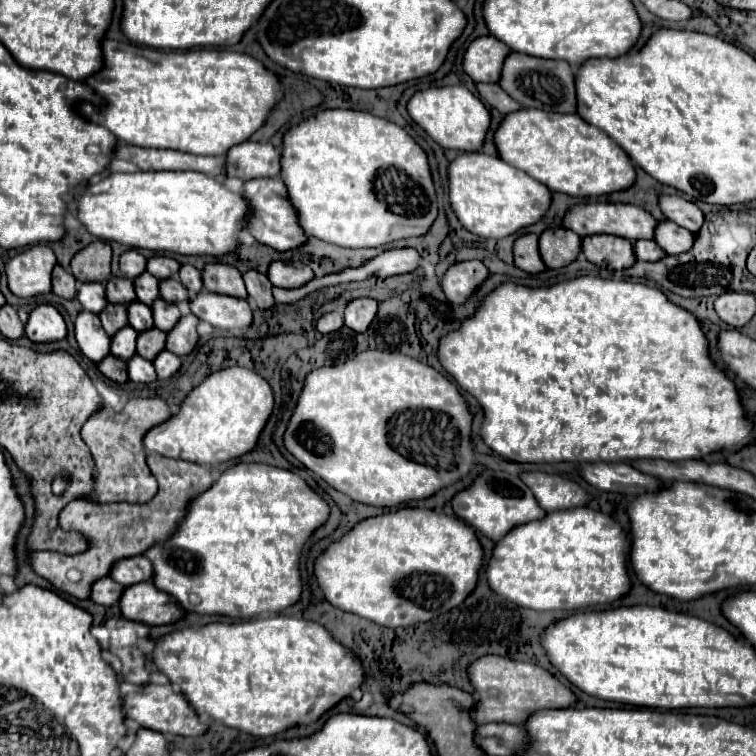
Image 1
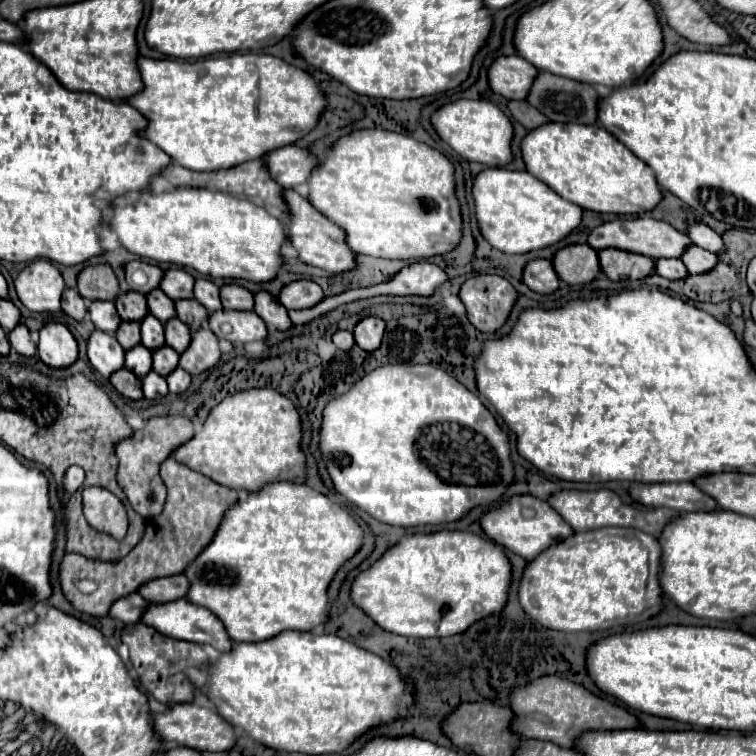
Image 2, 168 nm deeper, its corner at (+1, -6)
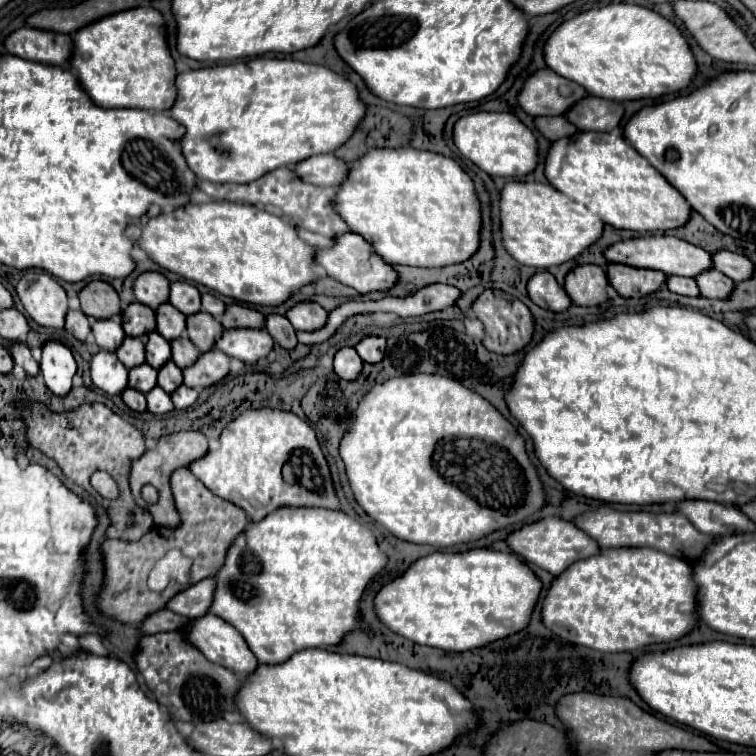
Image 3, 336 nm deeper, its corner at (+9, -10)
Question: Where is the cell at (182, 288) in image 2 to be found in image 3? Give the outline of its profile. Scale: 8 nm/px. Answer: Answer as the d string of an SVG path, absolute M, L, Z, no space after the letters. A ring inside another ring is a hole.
M176 281L170 285L170 305L174 305L184 315L200 311L200 291L188 281Z

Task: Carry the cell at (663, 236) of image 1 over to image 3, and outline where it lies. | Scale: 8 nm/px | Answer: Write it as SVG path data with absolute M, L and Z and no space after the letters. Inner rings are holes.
M716 269L704 271L704 275L698 275L694 281L696 281L700 293L702 293L704 297L710 297L710 299L714 299L714 297L724 297L724 295L730 293L732 287L734 287L734 281L728 279L724 273L716 271Z

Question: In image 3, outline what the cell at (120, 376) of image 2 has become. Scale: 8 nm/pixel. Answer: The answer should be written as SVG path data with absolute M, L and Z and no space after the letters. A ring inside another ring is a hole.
M128 387L122 391L122 401L132 409L132 411L146 411L146 397L144 393Z

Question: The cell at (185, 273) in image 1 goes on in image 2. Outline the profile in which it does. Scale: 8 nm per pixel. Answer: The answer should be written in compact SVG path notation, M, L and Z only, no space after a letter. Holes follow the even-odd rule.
M198 279L194 285L194 297L196 301L200 301L208 311L220 311L222 303L220 303L220 289L208 281L208 279Z

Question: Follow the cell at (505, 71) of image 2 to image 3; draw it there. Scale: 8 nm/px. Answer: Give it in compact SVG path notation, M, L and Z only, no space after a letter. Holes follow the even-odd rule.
M540 69L522 81L516 101L528 115L562 115L584 95L586 91L576 83L550 69Z

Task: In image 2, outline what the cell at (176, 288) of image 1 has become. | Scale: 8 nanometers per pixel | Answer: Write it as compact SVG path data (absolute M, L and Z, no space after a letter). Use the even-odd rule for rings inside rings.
M196 299L176 301L176 311L178 311L180 321L186 323L192 331L198 331L210 317L210 313L200 303L196 303Z

